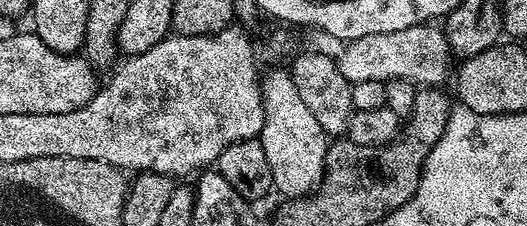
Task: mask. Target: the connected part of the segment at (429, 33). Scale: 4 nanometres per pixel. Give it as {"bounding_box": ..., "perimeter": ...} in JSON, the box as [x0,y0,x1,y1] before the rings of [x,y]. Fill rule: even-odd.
{"bounding_box":[338,22,454,86],"perimeter":[[[432,22],[394,30],[394,34],[368,34],[366,38],[349,40],[338,59],[340,72],[351,85],[408,80],[417,86],[440,86],[445,83],[443,80],[447,78],[451,64],[454,64],[454,57],[444,33]]]}

